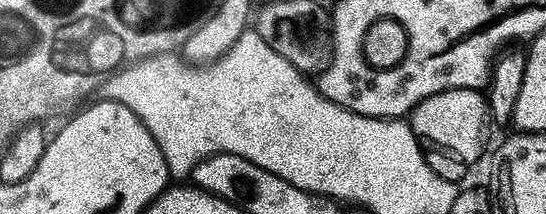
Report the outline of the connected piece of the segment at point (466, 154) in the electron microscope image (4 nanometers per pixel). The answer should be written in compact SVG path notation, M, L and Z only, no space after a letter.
M447 89L438 90L435 96L421 101L409 115L409 123L429 166L439 176L451 182L459 182L466 170L474 164L487 147L487 128L489 129L488 101L478 90Z

